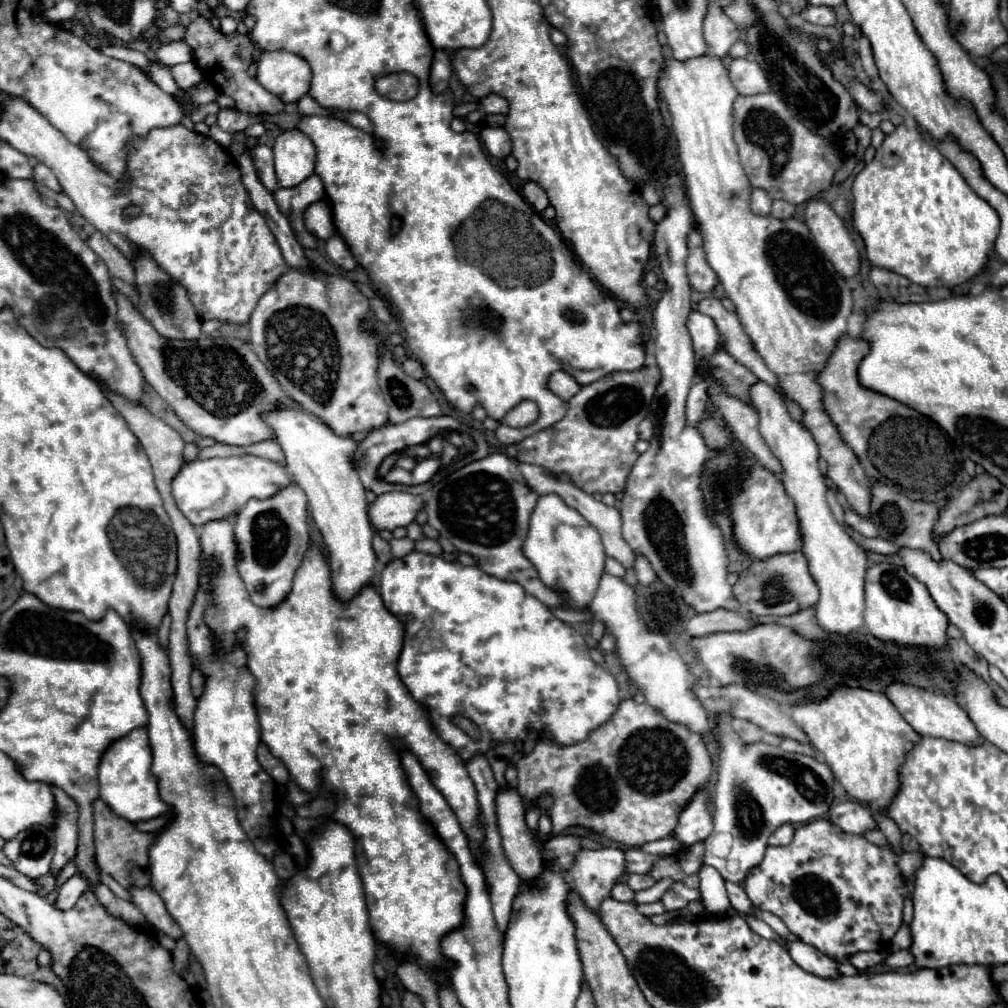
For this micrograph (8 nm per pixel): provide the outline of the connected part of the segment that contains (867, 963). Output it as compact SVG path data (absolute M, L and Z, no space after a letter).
M860 952L858 956L846 956L846 958L836 960L836 962L840 962L840 964L852 964L860 972L864 972L864 970L872 968L874 964L882 964L884 958L886 958L886 954L882 954L882 952Z

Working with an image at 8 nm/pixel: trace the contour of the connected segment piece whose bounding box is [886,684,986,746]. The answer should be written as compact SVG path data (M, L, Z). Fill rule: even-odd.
M892 684L886 694L888 694L890 702L896 706L896 710L904 716L904 720L920 736L946 738L946 740L954 740L954 742L960 742L960 744L968 744L968 746L976 746L976 744L984 744L986 742L984 736L980 736L978 728L968 718L968 714L948 696L934 694L934 692L920 690L920 688L914 688L914 686L906 686L906 684Z

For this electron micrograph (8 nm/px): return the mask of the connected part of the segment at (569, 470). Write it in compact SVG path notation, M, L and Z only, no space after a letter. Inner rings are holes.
M644 366L636 372L612 372L592 382L568 402L564 420L540 430L516 444L518 462L538 464L552 474L568 474L572 484L588 494L622 492L624 482L638 460L634 444L638 440L638 424L648 414L648 404L660 384L660 368Z

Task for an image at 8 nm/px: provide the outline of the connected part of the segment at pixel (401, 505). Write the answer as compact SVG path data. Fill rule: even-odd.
M386 492L380 494L370 506L368 516L374 530L394 530L400 526L408 526L414 522L416 514L424 508L422 496L414 496L408 492Z

